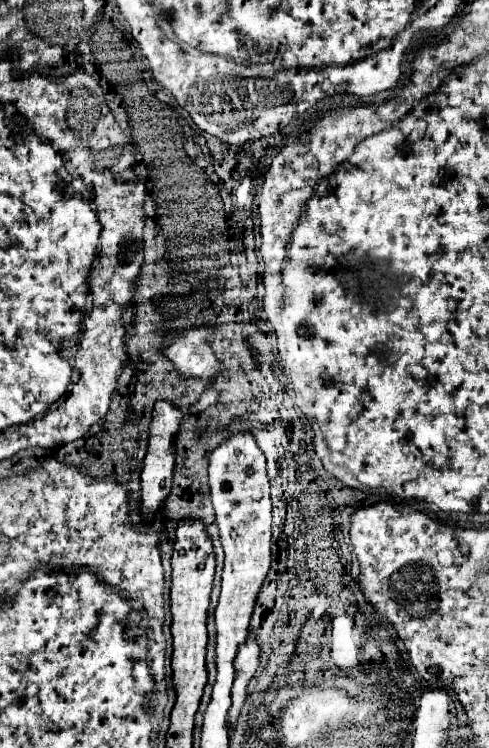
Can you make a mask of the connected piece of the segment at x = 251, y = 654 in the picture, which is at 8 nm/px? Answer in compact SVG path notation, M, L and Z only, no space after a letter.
M248 638L244 646L240 646L238 656L234 660L234 668L236 668L236 680L232 686L232 706L230 706L230 714L228 714L228 724L230 728L236 724L236 718L242 710L244 698L246 698L246 686L248 680L254 676L256 668L258 668L258 658L260 658L260 646L256 644L254 638Z

